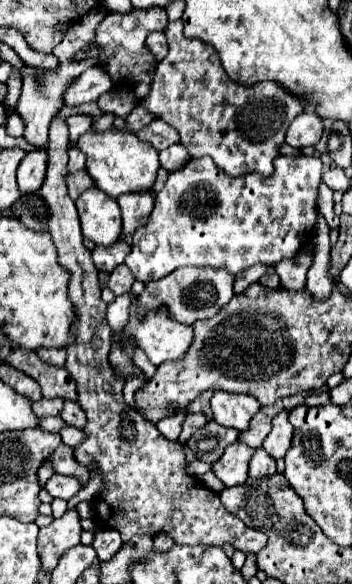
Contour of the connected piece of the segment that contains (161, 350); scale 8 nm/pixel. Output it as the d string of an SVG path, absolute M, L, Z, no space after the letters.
M131 293L131 319L123 329L123 341L131 345L139 345L153 365L161 365L165 361L181 359L191 343L193 343L193 329L187 325L177 325L165 317L165 309L147 313L143 321L135 319L135 301L137 297Z

